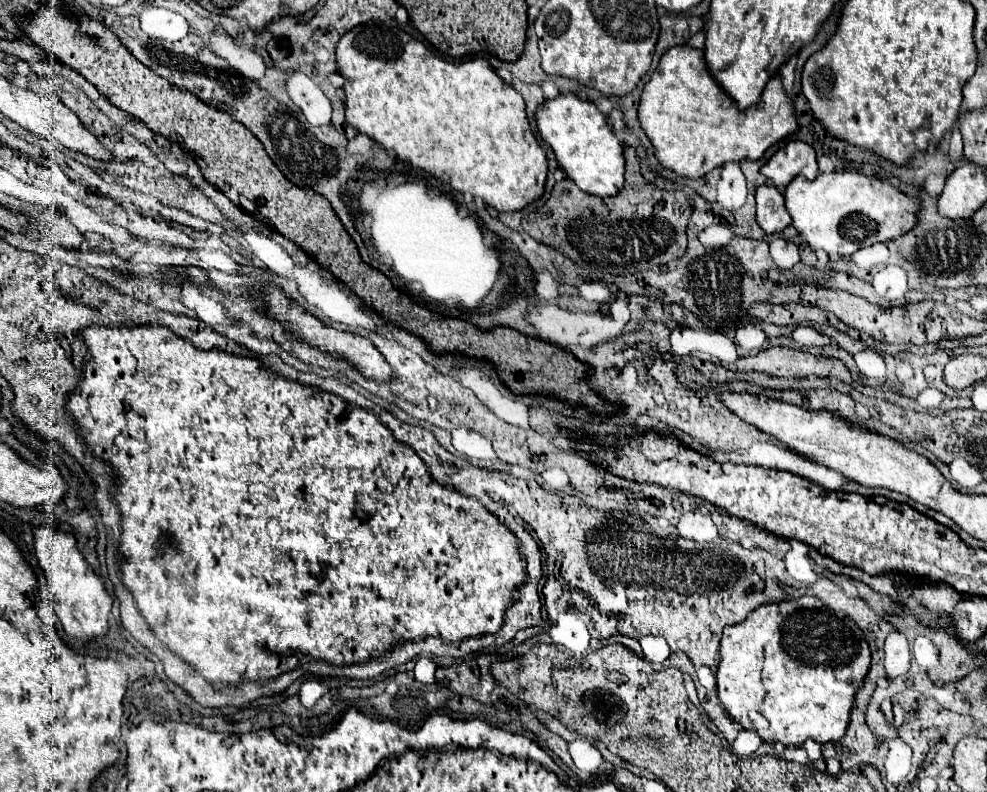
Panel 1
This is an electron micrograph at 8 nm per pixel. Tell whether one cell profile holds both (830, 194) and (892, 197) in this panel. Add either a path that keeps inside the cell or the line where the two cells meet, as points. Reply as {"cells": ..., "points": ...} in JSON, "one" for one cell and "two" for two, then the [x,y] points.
{"cells":"one","points":[[862,199]]}

